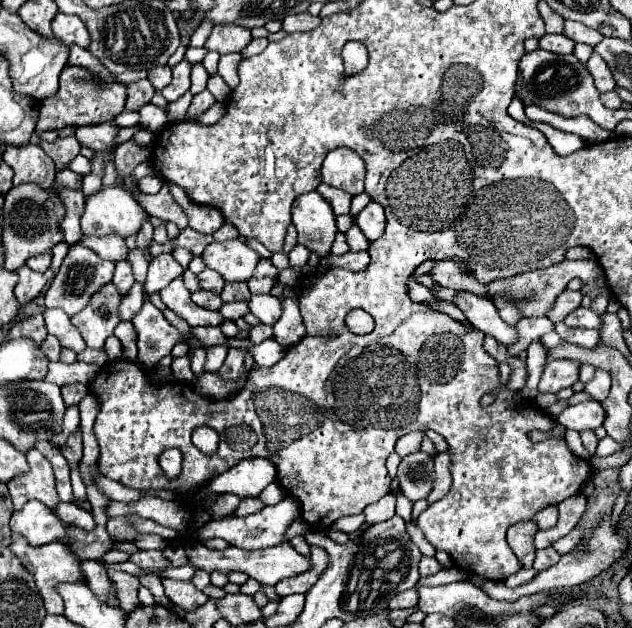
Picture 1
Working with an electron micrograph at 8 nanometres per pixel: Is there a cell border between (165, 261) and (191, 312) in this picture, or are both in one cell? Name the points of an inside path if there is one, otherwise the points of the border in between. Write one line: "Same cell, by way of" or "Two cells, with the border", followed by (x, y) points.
Two cells, with the border (159, 292), (163, 290), (163, 288), (165, 288), (167, 284), (170, 284), (177, 276), (182, 276)

